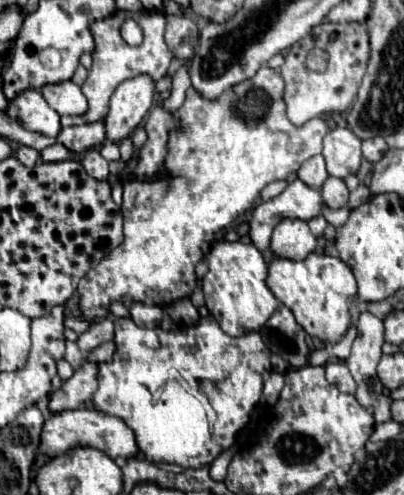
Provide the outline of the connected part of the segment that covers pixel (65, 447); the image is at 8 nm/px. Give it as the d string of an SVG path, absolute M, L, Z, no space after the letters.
M80 408L80 410L68 410L68 412L58 412L52 414L46 424L44 424L44 432L42 432L42 442L40 442L40 452L48 454L48 456L60 456L72 448L78 446L90 446L90 448L100 448L102 452L106 452L110 458L136 458L138 456L138 444L134 438L134 432L126 426L126 422L122 418L98 412L98 410L88 410L88 408Z

